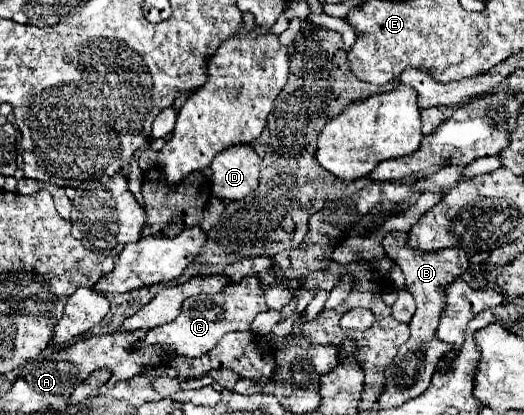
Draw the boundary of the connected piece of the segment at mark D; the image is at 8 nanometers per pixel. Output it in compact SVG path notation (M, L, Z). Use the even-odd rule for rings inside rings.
M234 146L218 154L210 166L212 196L238 202L258 186L262 160L250 146Z

